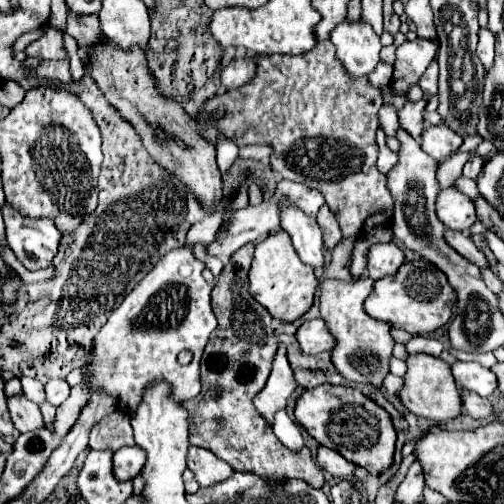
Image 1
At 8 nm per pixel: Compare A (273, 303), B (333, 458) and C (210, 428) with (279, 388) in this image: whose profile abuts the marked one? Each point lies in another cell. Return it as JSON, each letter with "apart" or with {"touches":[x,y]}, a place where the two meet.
{"A":"apart","B":"apart","C":{"touches":[262,388]}}

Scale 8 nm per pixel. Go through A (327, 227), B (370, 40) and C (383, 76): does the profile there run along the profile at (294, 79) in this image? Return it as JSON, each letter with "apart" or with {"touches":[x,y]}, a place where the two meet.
{"A":{"touches":[336,219]},"B":{"touches":[341,64]},"C":{"touches":[372,85]}}

